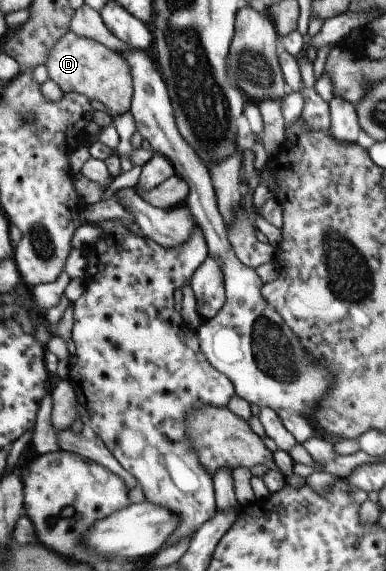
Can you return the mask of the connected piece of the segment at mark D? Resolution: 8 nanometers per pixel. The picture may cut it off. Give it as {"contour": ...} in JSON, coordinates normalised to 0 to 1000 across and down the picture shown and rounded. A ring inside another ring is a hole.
{"contour":[[[179,54],[150,67],[150,74],[130,81],[130,88],[119,88],[114,102],[124,140],[135,140],[163,165],[199,163],[228,175],[251,175],[275,187],[288,210],[334,193],[342,166],[337,123],[306,91]]]}

